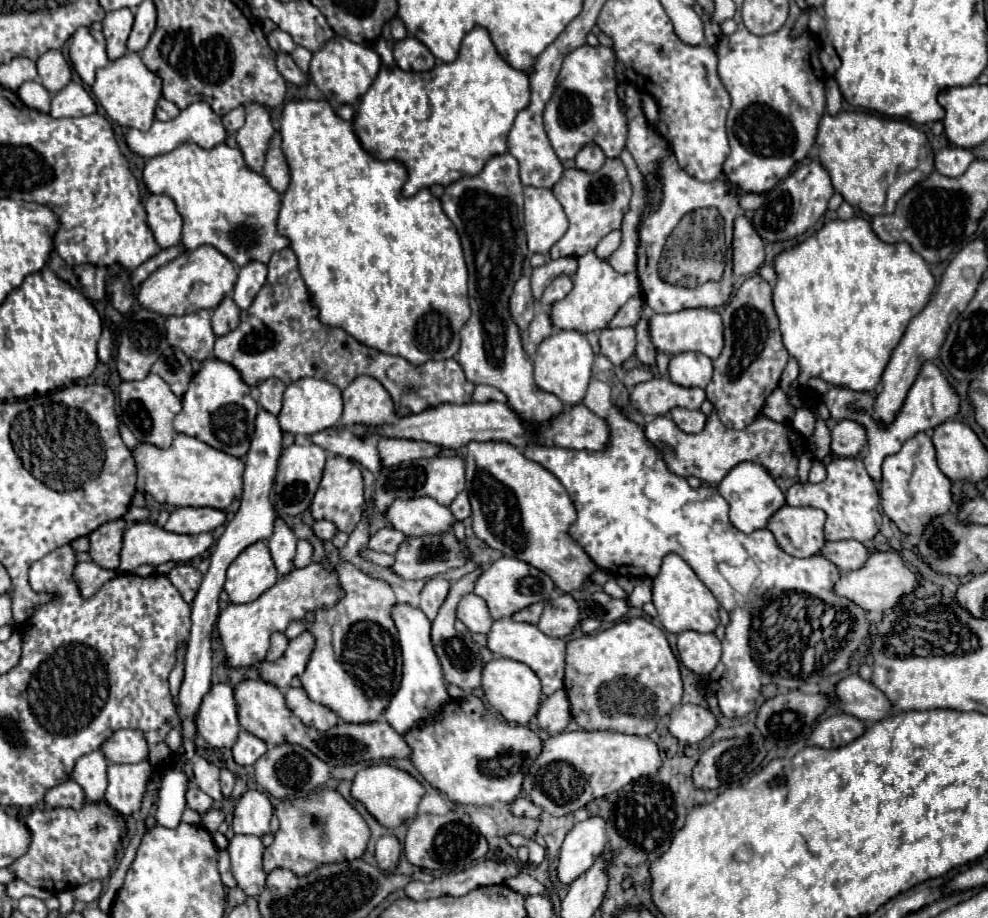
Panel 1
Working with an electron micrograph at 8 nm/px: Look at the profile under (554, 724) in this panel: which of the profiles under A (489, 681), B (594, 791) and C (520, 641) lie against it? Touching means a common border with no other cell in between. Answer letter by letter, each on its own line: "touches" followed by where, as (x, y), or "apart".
A: touches (538, 708)
B: touches (556, 733)
C: touches (553, 693)

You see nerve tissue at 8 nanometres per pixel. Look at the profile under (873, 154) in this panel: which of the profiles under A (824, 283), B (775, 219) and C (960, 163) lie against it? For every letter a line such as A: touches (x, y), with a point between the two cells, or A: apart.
A: touches (863, 215)
B: touches (827, 172)
C: touches (933, 161)

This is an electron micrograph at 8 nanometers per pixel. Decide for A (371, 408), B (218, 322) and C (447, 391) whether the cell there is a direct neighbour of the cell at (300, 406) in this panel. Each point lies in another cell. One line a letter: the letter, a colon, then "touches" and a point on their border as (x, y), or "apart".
A: touches (342, 408)
B: apart
C: touches (318, 379)

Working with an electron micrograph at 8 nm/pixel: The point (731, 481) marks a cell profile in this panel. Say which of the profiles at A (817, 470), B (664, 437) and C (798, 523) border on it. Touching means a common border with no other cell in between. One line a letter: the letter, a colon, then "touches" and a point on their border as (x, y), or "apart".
A: apart
B: touches (748, 461)
C: touches (773, 513)

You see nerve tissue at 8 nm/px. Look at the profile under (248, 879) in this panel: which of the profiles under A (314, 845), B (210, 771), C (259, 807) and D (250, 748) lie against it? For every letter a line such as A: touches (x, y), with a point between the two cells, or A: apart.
A: touches (262, 860)
B: apart
C: touches (248, 835)
D: apart

